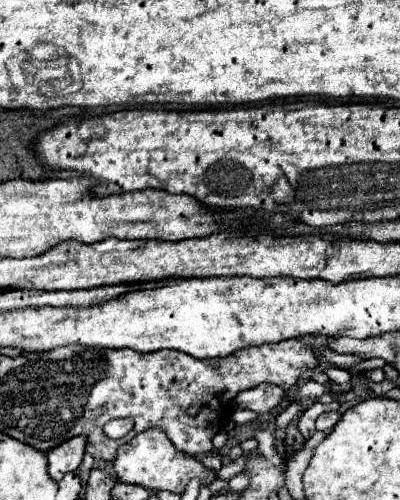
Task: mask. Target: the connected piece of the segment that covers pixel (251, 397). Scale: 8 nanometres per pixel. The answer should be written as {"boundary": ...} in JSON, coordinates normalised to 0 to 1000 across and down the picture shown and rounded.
{"boundary":[[[645,770],[635,778],[620,778],[590,790],[585,810],[640,822],[640,826],[665,826],[685,818],[690,810],[700,810],[705,794],[710,794],[710,782],[695,770]]]}

